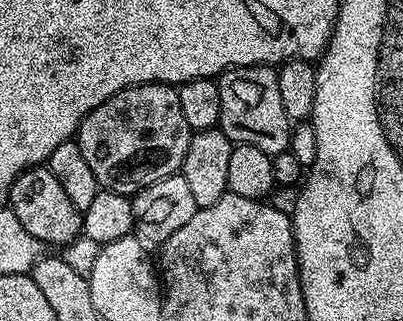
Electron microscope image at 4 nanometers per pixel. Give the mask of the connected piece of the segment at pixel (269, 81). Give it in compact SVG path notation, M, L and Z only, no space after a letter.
M255 64L245 68L229 68L216 80L218 98L222 98L222 114L218 125L233 145L258 146L270 157L288 151L292 137L293 121L282 107L282 94L278 91L277 69L267 64Z

